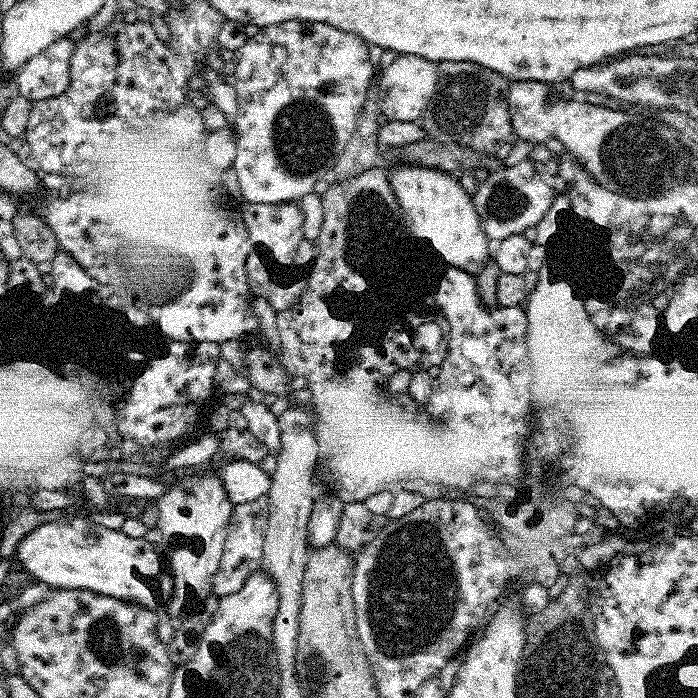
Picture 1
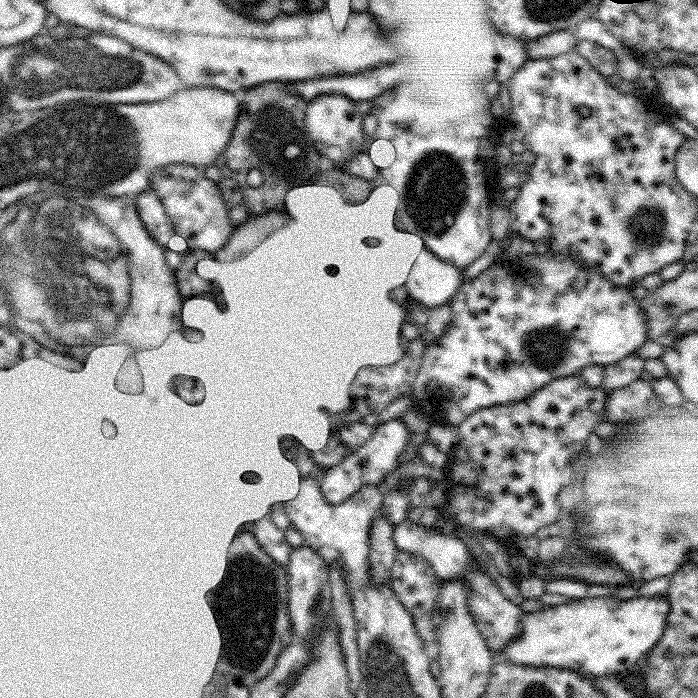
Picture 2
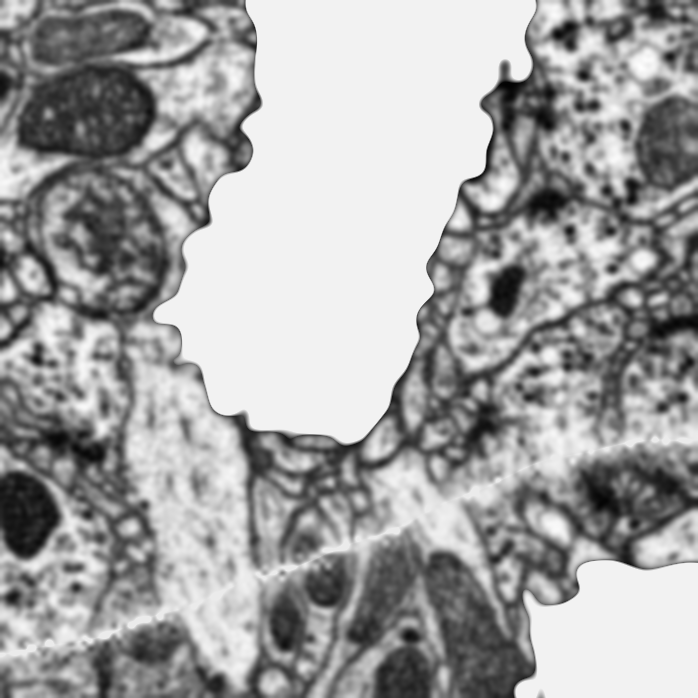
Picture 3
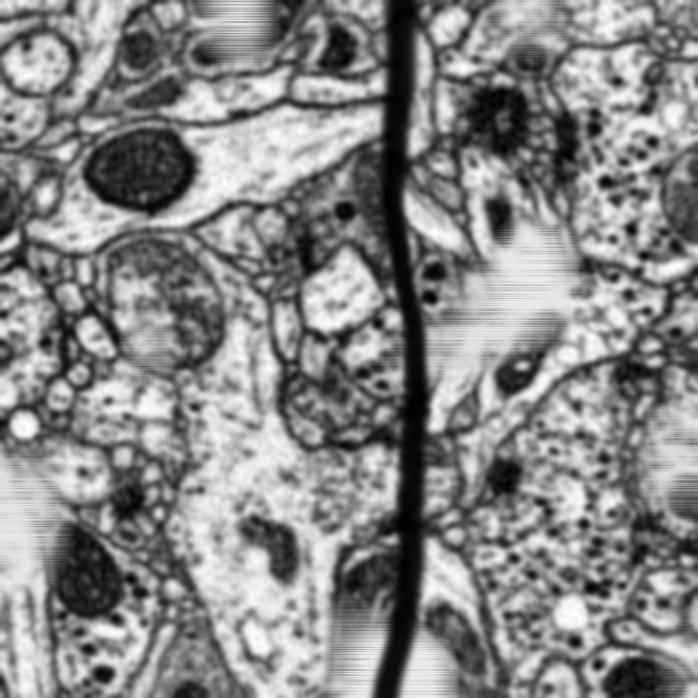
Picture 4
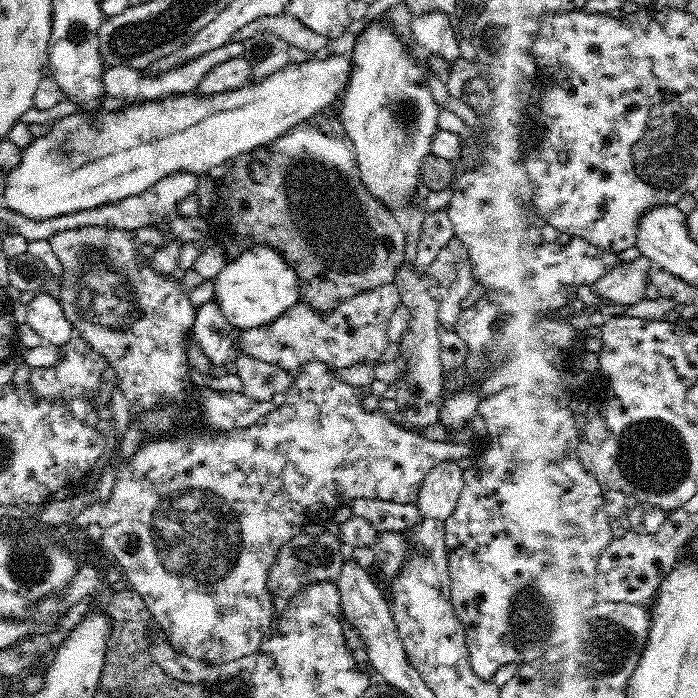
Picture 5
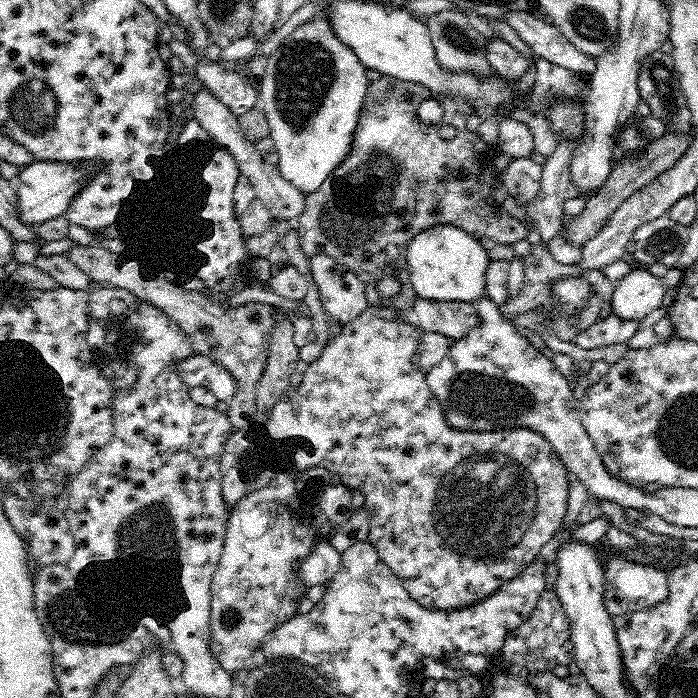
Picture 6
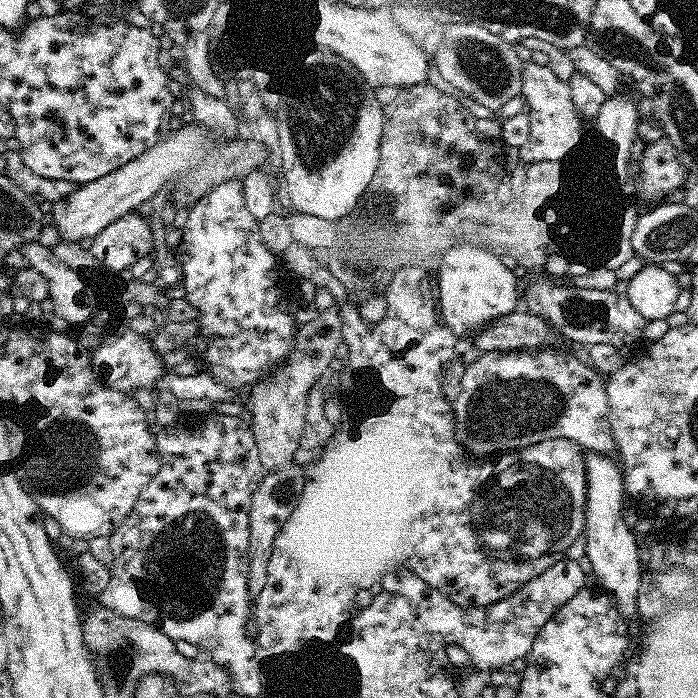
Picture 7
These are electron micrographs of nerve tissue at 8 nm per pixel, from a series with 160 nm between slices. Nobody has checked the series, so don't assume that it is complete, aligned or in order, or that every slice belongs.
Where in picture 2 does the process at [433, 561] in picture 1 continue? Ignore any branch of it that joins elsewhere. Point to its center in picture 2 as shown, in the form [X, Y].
[235, 599]

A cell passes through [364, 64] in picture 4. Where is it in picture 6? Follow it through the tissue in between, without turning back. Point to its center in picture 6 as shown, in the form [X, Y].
[458, 49]

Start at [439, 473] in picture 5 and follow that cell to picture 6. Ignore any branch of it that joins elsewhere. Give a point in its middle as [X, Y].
[247, 463]

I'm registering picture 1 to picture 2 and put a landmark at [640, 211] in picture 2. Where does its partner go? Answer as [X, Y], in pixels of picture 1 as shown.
[88, 130]

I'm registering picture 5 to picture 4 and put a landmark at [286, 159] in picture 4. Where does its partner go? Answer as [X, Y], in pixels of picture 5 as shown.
[213, 132]

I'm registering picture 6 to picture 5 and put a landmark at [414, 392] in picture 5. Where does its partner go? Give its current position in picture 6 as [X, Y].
[276, 342]

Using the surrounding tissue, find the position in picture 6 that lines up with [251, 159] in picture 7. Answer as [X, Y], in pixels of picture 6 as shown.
[235, 143]

